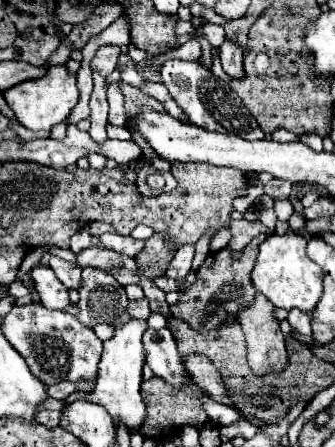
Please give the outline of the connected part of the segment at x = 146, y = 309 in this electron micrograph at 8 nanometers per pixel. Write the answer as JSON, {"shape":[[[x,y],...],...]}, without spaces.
{"shape":[[[146,299],[130,301],[130,303],[128,303],[128,313],[134,315],[134,317],[140,317],[140,319],[148,319],[148,315],[150,315],[150,305],[148,305]]]}

